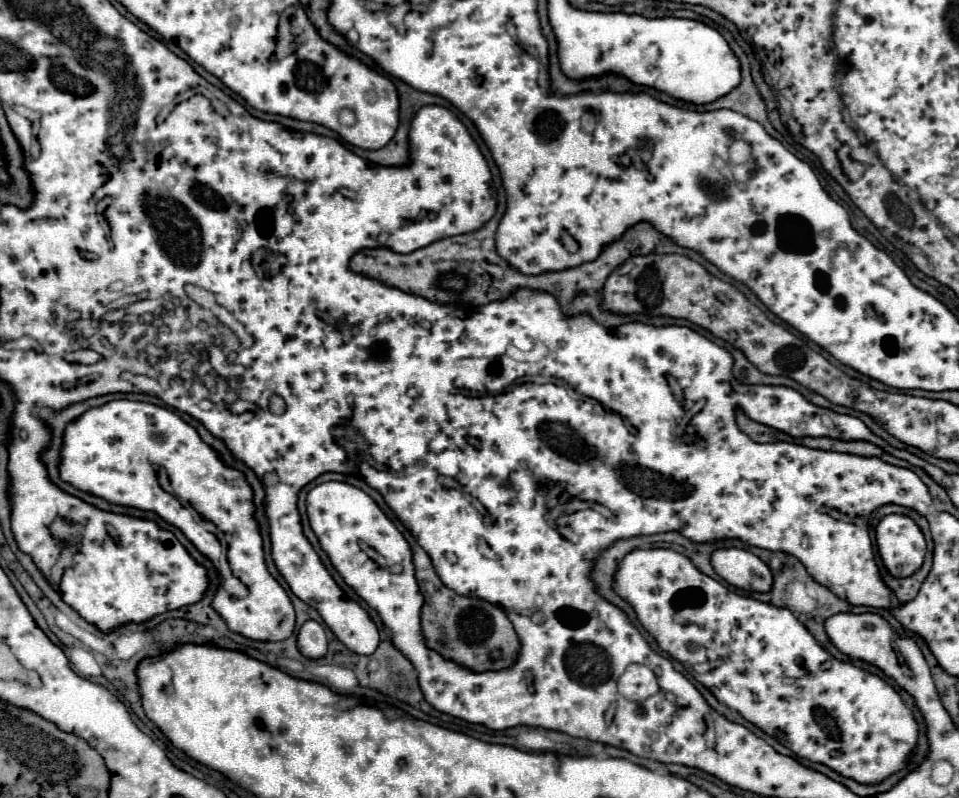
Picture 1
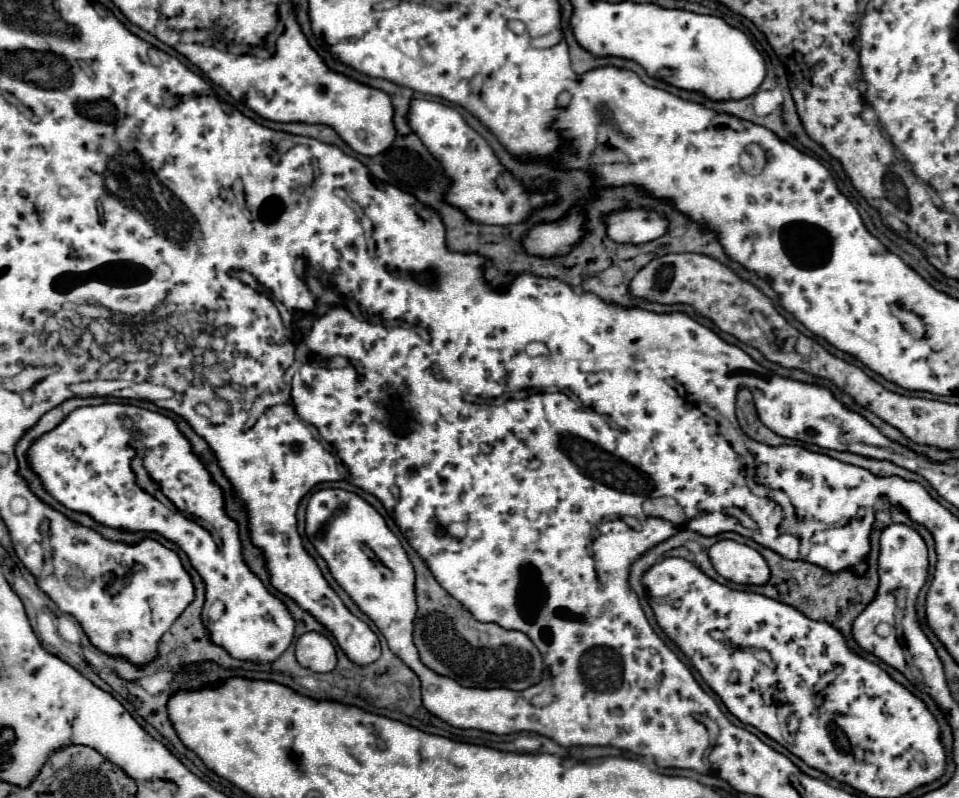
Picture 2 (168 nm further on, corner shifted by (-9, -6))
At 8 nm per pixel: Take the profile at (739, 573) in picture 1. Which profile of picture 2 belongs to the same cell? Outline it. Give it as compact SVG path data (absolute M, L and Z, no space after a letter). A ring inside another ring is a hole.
M724 539L708 549L714 569L728 581L738 585L766 585L770 581L770 567L766 559L742 543Z

